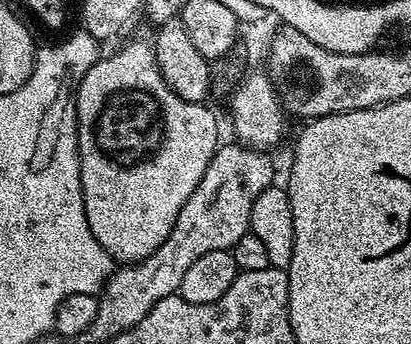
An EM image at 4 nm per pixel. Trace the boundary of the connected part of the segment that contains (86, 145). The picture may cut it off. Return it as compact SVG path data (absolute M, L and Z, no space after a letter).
M151 45L130 46L118 51L117 54L110 55L109 58L101 57L92 65L90 72L77 87L74 109L76 111L76 129L80 140L80 187L84 193L86 220L90 224L90 232L94 232L94 240L98 240L98 244L102 244L104 251L117 263L135 264L144 258L149 258L168 239L186 200L190 200L194 188L198 188L210 160L216 155L218 143L221 141L221 139L219 140L220 130L216 127L216 118L206 107L204 102L182 100L182 96L175 94L166 84L166 80L162 80Z

